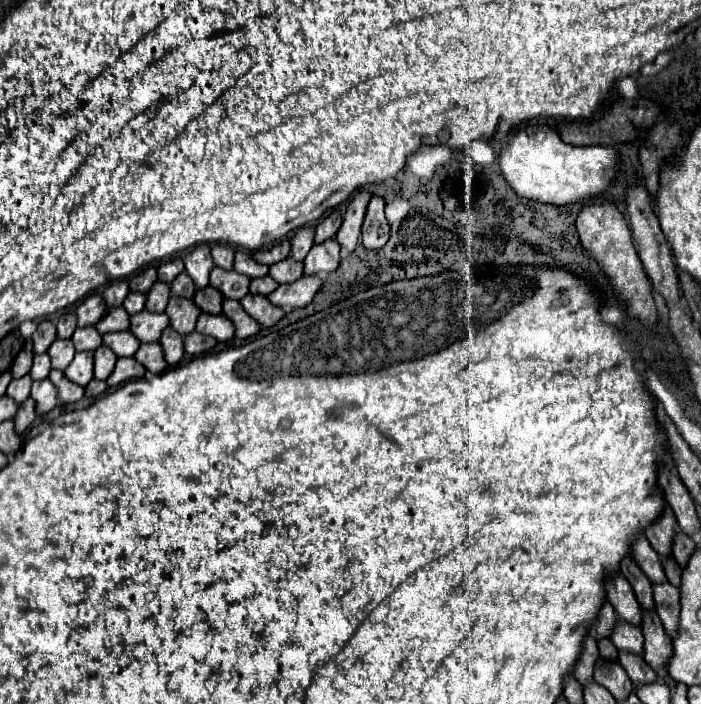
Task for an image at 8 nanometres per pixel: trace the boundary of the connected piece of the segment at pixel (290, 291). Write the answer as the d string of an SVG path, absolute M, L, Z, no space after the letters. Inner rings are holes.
M303 275L295 283L283 283L273 293L267 295L267 299L279 307L307 307L317 291L321 289L323 281L317 275Z

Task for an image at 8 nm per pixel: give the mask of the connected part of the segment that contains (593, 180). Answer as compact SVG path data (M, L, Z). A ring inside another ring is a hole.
M521 123L509 145L499 153L499 167L507 185L519 195L551 205L571 205L599 197L613 179L607 169L615 169L617 151L613 147L575 147L559 139L549 125Z

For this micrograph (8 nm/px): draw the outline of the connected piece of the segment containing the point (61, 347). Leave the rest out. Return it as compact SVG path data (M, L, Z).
M57 339L53 341L53 345L49 347L49 357L51 357L51 365L53 369L59 369L59 371L65 371L65 367L73 361L75 357L75 347L73 347L73 341L71 339Z

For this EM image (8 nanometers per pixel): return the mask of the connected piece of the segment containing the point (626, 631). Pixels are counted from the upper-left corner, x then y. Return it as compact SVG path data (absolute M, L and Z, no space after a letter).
M617 619L613 633L611 633L611 641L621 651L635 651L639 655L643 653L643 635L639 631L639 625Z

